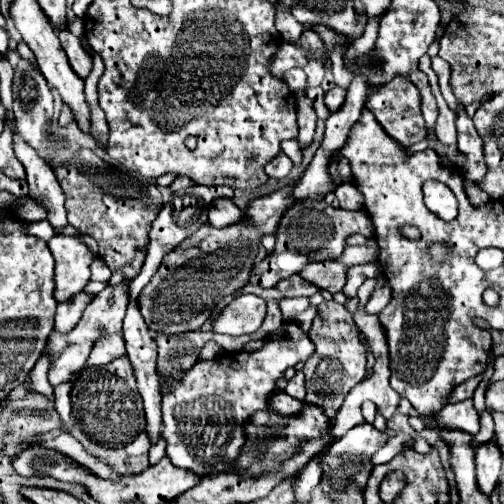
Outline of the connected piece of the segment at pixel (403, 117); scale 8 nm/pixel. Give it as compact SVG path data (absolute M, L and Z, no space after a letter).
M402 76L390 80L388 84L382 84L380 88L372 88L372 96L368 96L366 108L374 114L374 118L384 128L384 132L392 140L396 140L402 148L408 148L414 142L426 138L426 124L420 108L420 92L416 86L412 86L412 82L404 80Z

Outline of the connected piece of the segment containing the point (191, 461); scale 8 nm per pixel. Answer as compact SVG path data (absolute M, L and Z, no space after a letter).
M284 322L278 332L266 336L264 348L256 352L220 354L212 360L200 358L190 370L180 374L180 380L164 376L162 438L168 444L166 456L172 464L200 478L230 472L238 450L246 442L244 424L254 412L270 410L270 396L278 392L276 382L284 376L288 366L306 362L310 354L310 338L294 322Z

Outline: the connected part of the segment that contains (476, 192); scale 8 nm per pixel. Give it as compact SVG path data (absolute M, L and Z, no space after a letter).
M464 180L464 190L466 190L468 200L470 200L474 206L482 206L482 204L490 202L488 194L486 194L484 190L480 190L480 188L478 188L474 182L470 182L470 180Z

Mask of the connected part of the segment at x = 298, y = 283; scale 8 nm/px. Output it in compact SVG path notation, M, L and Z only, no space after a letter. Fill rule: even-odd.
M290 276L290 278L286 278L286 280L282 280L282 282L278 282L276 284L276 288L286 296L286 298L296 298L296 296L312 296L312 294L316 294L316 292L320 292L314 284L310 284L310 282L306 282L302 276Z

